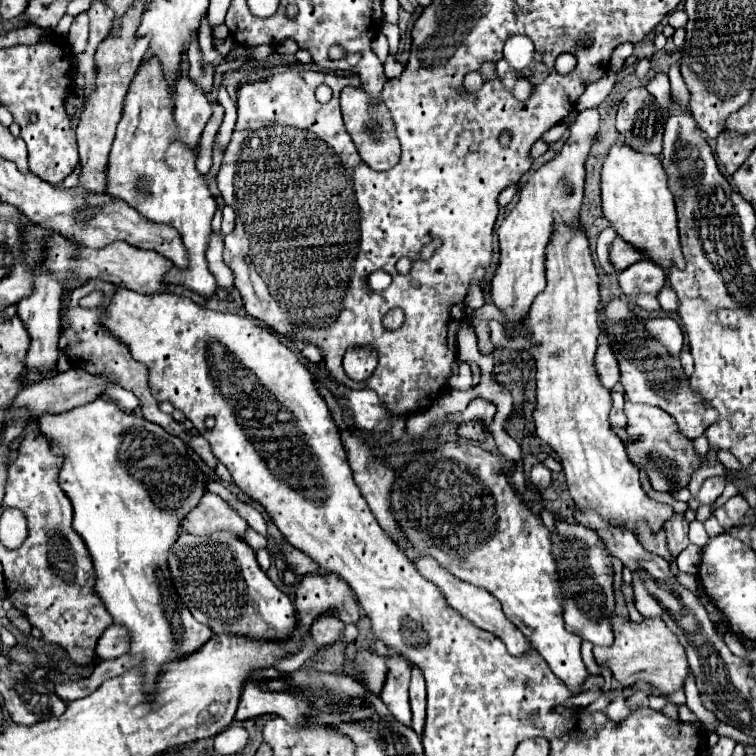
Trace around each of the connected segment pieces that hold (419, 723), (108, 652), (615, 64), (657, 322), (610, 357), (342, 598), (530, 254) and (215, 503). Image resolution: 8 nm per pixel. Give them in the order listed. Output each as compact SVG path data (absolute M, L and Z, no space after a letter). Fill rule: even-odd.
M412 668L410 706L412 706L412 728L418 736L422 736L424 720L426 720L426 686L418 668Z
M116 626L106 628L106 632L100 636L94 652L96 652L98 660L114 660L114 658L126 654L128 644L124 644L124 632L120 632L120 628L116 628Z
M620 44L614 52L612 52L612 58L610 58L610 70L612 72L620 72L620 68L622 68L622 64L624 64L624 60L632 54L632 50L634 50L634 46L632 44Z
M646 318L642 320L644 330L658 340L670 356L680 358L680 350L682 350L682 330L680 324L674 318Z
M604 344L604 346L598 348L598 352L596 352L596 370L598 370L598 376L600 376L602 384L608 390L612 390L614 384L620 380L618 360L616 360L616 354L614 354L610 344Z
M304 576L296 588L296 614L300 624L296 636L304 636L310 630L312 620L330 608L334 608L346 624L358 622L356 598L340 576Z
M582 110L576 114L574 120L566 118L568 122L568 140L562 150L546 164L542 164L520 190L520 198L510 214L498 228L500 240L500 264L490 282L490 294L494 304L504 310L508 318L508 326L528 316L528 308L538 292L546 286L544 262L546 262L546 248L554 234L554 214L560 214L564 224L574 228L578 224L578 214L582 208L582 190L584 190L584 162L590 152L592 140L598 132L598 110Z
M206 492L200 504L184 518L184 530L196 536L210 536L214 532L228 532L244 540L248 522L218 494Z

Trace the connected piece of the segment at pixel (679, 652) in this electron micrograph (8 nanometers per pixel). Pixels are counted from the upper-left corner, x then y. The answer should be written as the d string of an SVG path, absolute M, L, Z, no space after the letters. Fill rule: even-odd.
M612 616L612 630L614 644L610 648L594 648L594 658L604 660L622 686L628 686L636 680L648 680L664 694L672 694L684 688L684 682L690 674L686 648L678 642L678 636L664 624L662 618L644 618L636 624L632 620Z

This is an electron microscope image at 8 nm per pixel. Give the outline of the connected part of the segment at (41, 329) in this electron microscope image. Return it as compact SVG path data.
M36 280L36 292L32 296L20 300L18 304L18 318L24 322L28 334L30 334L30 348L26 354L26 370L34 370L36 374L44 378L52 378L56 374L56 358L60 354L58 350L58 336L60 336L60 296L62 288L56 284L56 280Z

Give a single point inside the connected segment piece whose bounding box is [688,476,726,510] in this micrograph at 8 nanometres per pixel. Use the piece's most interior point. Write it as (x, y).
(712, 488)

